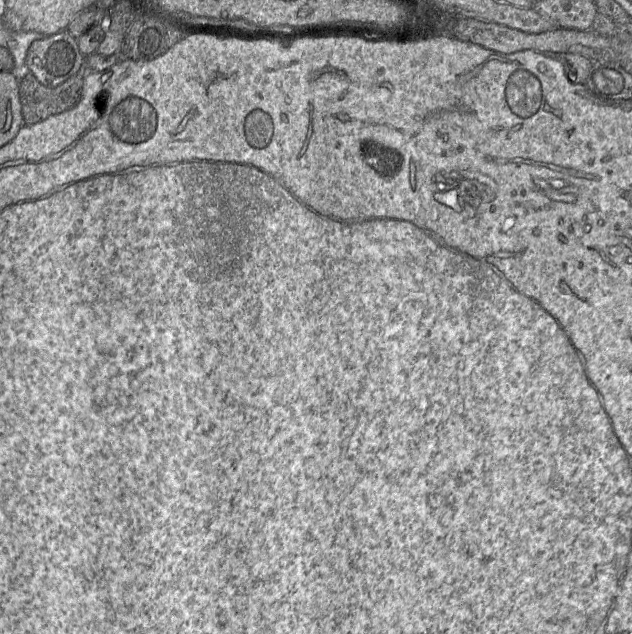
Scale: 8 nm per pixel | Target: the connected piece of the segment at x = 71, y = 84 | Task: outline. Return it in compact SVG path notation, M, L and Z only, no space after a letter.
M31 73L18 74L23 125L41 122L77 105L83 88L82 73L77 73L56 87L42 85Z

